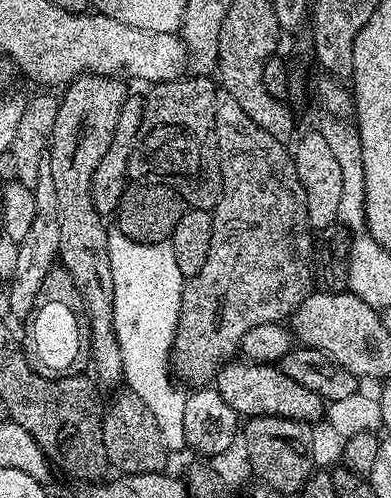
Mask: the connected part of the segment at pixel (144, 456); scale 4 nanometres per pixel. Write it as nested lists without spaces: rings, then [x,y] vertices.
[[[123,390],[102,412],[102,438],[106,446],[109,465],[117,468],[117,473],[137,476],[147,472],[158,472],[165,467],[166,449],[164,439],[158,430],[158,422],[154,422],[154,414],[150,414],[150,406],[138,398],[130,390]]]

